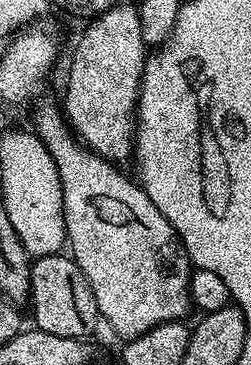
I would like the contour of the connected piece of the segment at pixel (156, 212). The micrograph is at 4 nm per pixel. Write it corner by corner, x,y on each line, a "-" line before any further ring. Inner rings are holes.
42,103
34,111
34,127
33,134
38,136
43,145
48,149
48,153
52,157
52,161
58,170
58,189
62,192
62,220
66,226
66,241
68,244
68,255
74,259
81,273
87,278
88,285
91,286
92,293
95,294
96,305
98,306
98,314
106,323
119,335
122,341
135,339
144,333
148,333
156,325
161,323
177,323
185,320
186,314
192,311
190,301
190,272
192,264
186,250
182,248
182,242
178,240
176,229
172,229
172,225
164,217
164,213
160,213
160,209
156,209
156,205
152,205
152,197
148,197
148,193
144,193
141,183
130,179
122,172
121,166
115,165
109,159
102,159
96,152
91,151
77,135
70,129
70,124
66,122
66,117
61,106
58,107
54,103

